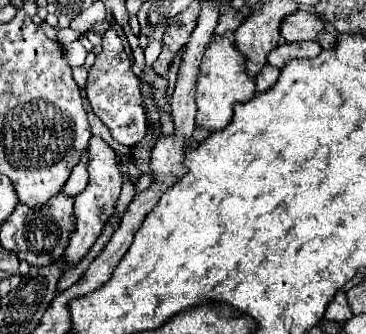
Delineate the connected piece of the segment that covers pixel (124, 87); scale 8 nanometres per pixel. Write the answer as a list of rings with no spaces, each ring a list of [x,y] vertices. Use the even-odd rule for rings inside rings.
[[[108,29],[102,35],[102,39],[104,39],[102,51],[96,55],[96,63],[88,71],[88,81],[86,81],[88,99],[92,103],[94,113],[110,129],[112,137],[120,143],[126,143],[128,147],[134,147],[144,139],[148,129],[148,119],[146,119],[146,113],[142,107],[142,95],[140,95],[140,79],[134,75],[128,55],[124,53],[124,47],[116,31]]]

